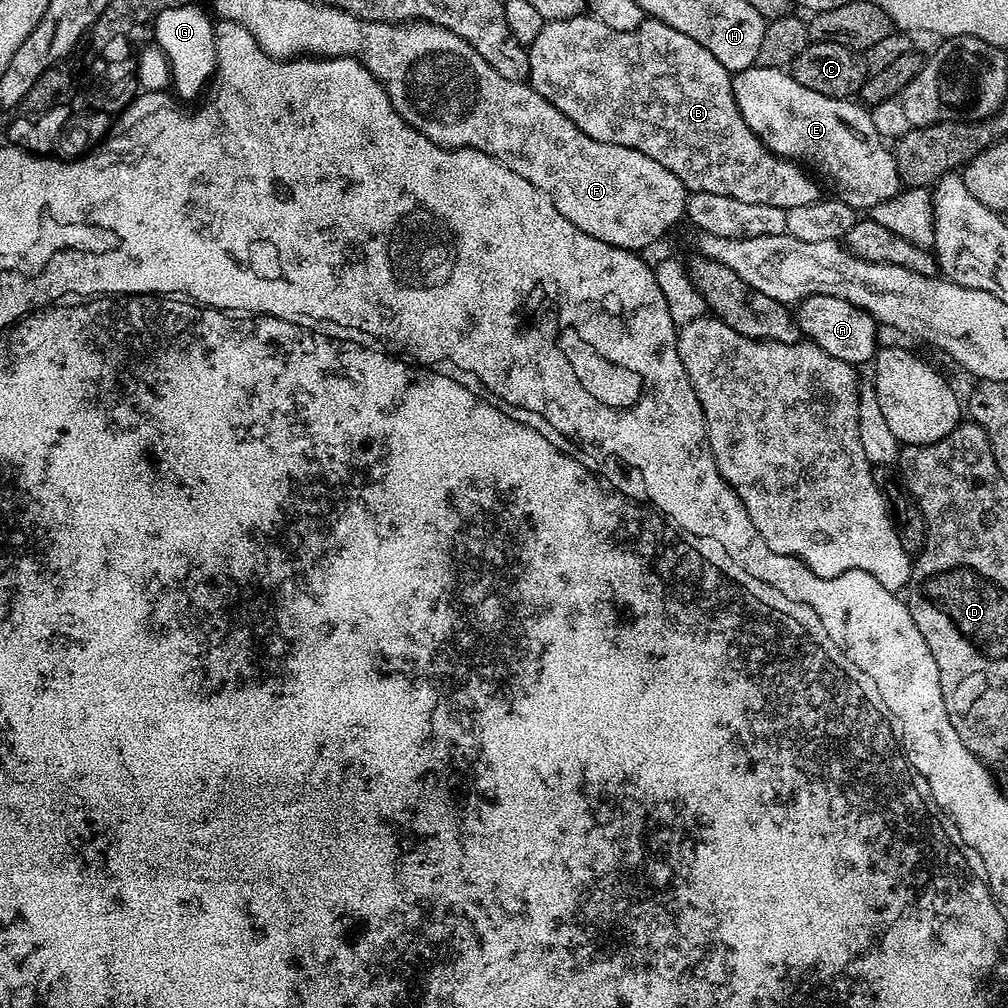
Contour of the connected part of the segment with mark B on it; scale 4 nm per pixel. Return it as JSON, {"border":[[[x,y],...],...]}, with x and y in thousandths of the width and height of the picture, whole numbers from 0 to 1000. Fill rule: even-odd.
{"border":[[[576,14],[564,20],[546,20],[539,27],[540,29],[529,38],[528,44],[523,45],[524,61],[526,62],[523,82],[527,83],[529,89],[534,93],[538,93],[538,97],[542,97],[542,101],[546,101],[554,109],[558,109],[558,113],[562,113],[562,117],[565,117],[565,121],[569,121],[569,125],[573,125],[573,129],[577,129],[577,133],[581,133],[593,141],[605,141],[613,145],[625,145],[629,149],[637,149],[637,153],[641,153],[641,157],[649,157],[649,161],[657,161],[657,165],[661,165],[661,169],[665,169],[665,173],[673,173],[673,177],[679,182],[680,187],[687,190],[716,192],[720,196],[732,196],[732,200],[772,204],[779,208],[788,204],[802,204],[814,197],[815,190],[810,183],[812,181],[795,164],[779,159],[776,155],[769,155],[746,132],[744,125],[736,117],[728,95],[727,72],[723,71],[720,65],[716,65],[716,62],[712,62],[712,58],[708,58],[708,54],[704,54],[704,50],[700,50],[700,46],[692,46],[692,42],[688,42],[688,38],[681,38],[681,34],[661,26],[656,20],[646,18],[640,19],[639,25],[627,32],[605,30],[605,26],[597,26],[597,22],[590,20],[586,14]]]}

